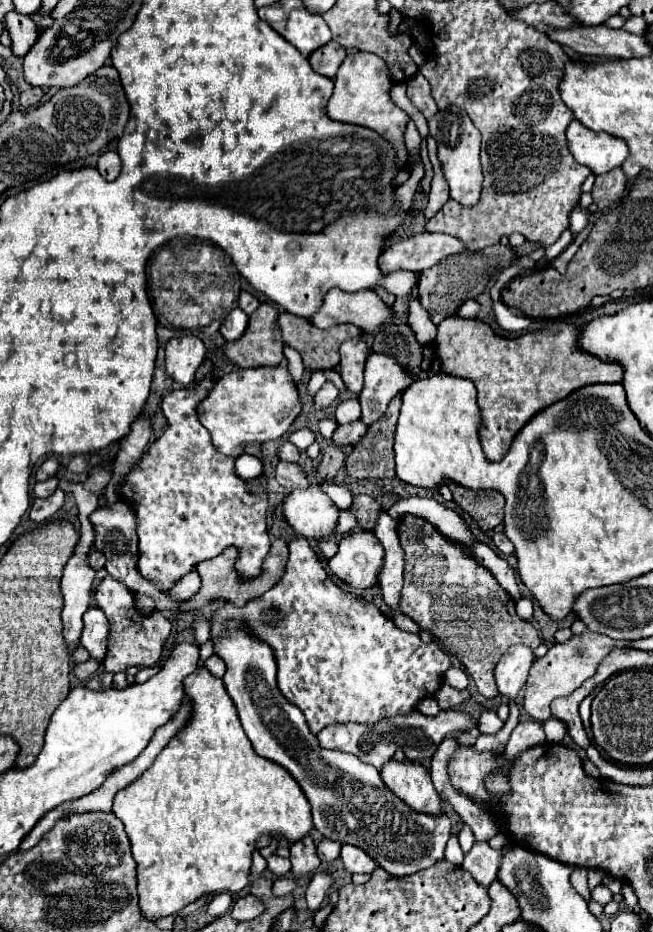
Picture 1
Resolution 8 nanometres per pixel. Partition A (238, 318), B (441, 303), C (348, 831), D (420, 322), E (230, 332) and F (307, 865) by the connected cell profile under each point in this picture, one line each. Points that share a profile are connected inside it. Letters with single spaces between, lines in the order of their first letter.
A E
B
C
D
F

